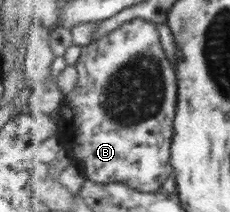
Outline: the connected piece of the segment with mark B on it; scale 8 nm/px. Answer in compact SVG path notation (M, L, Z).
M145 19L122 24L104 41L84 44L75 66L79 71L78 83L65 96L53 121L59 127L62 147L81 166L90 181L125 183L136 191L148 193L162 191L164 181L175 175L171 157L179 104L179 78L161 42L158 25Z

